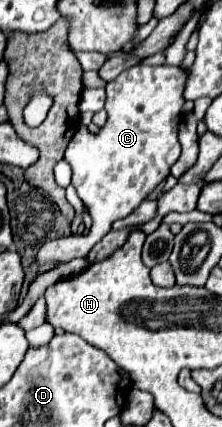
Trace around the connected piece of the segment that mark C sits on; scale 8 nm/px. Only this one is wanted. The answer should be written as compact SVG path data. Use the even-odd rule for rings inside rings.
M131 66L127 72L121 72L115 80L107 84L107 122L99 134L91 134L89 130L77 128L75 136L71 138L65 160L73 170L73 186L79 198L87 204L87 210L92 219L91 232L83 238L57 238L45 242L37 252L37 268L49 262L67 262L73 258L87 256L89 250L111 230L111 224L119 218L129 216L147 196L157 188L161 180L165 180L171 172L171 166L177 162L181 154L181 144L177 140L177 126L183 122L183 104L185 104L185 82L187 74L179 66Z

